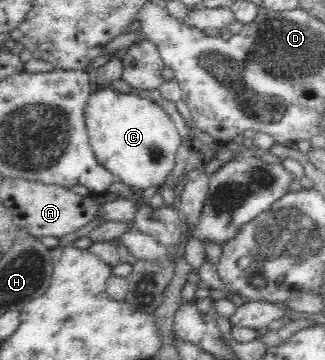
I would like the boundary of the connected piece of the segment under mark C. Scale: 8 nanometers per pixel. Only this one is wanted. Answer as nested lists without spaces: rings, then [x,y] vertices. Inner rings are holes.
[[[112,88],[94,91],[85,107],[85,120],[97,163],[116,180],[136,191],[155,187],[160,192],[168,184],[182,138],[169,114],[155,101],[139,94],[117,93]]]

